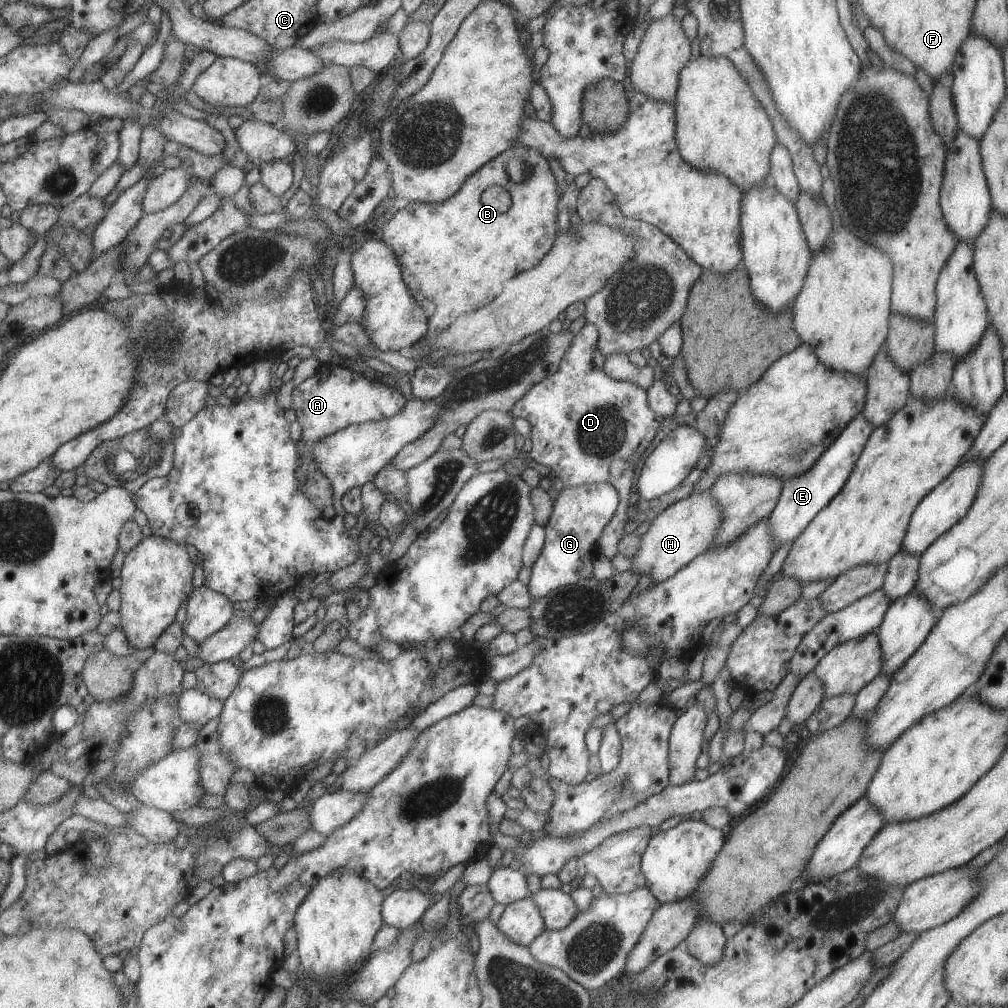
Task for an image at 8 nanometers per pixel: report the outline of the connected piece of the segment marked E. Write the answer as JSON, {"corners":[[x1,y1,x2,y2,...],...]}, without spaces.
{"corners":[[862,412,856,414,845,428,841,429,840,435,817,457,808,471,782,482,778,501,768,516,768,527,776,548,784,542,792,542,813,516,843,488,872,429,872,424,862,415]]}

